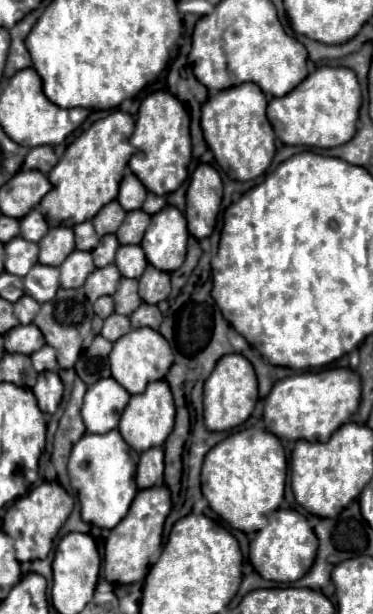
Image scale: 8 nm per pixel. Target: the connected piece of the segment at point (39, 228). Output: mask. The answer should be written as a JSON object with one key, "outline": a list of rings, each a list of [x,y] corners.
{"outline":[[[33,209],[31,213],[27,213],[27,217],[21,219],[21,237],[31,243],[37,243],[47,233],[47,229],[49,225],[37,209]]]}

